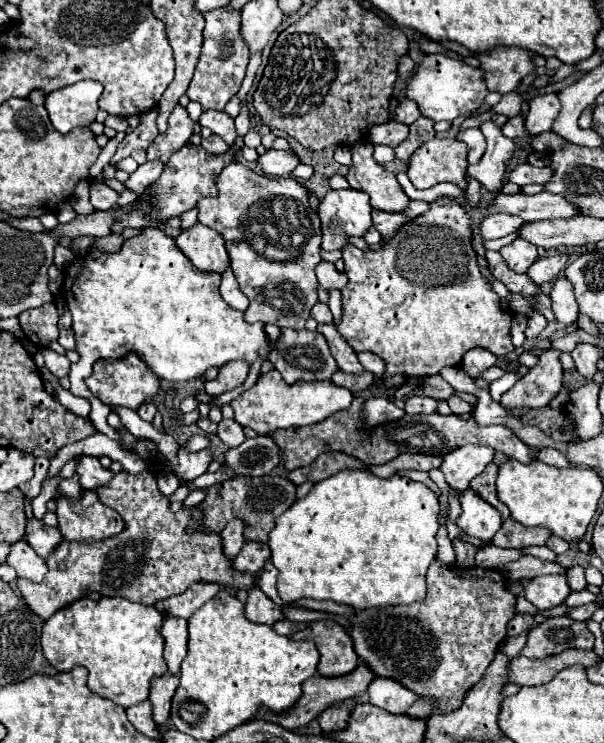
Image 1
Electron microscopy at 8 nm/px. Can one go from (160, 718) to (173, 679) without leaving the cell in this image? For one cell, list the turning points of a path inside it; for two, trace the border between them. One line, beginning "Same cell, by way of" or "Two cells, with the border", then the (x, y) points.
Same cell, by way of (161, 697)

